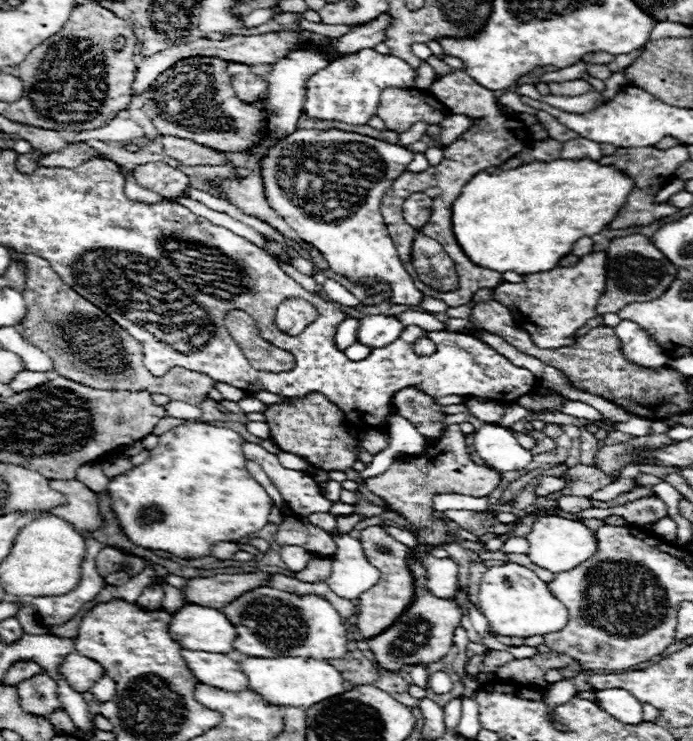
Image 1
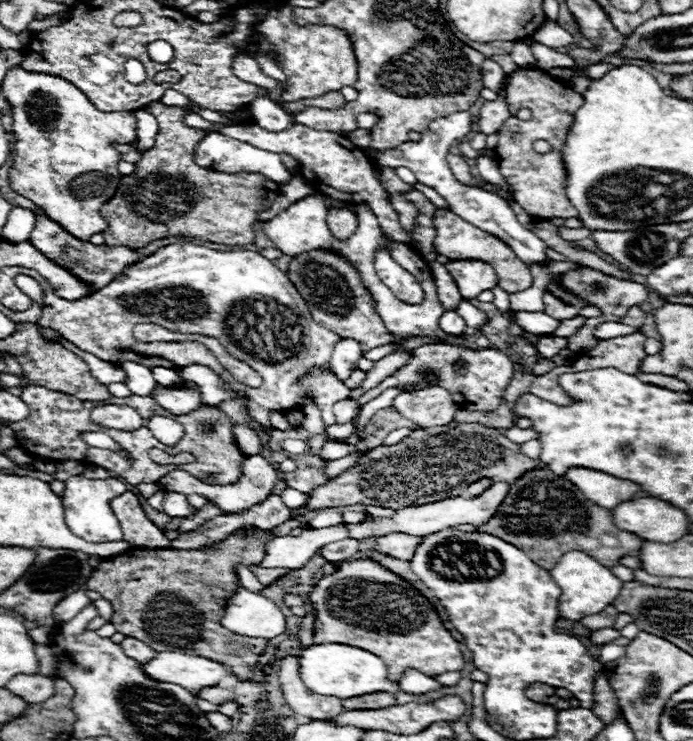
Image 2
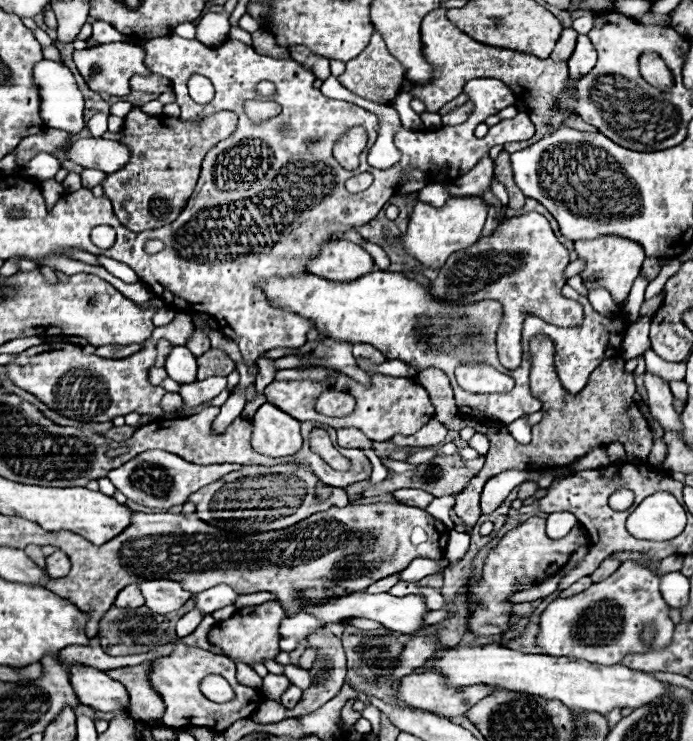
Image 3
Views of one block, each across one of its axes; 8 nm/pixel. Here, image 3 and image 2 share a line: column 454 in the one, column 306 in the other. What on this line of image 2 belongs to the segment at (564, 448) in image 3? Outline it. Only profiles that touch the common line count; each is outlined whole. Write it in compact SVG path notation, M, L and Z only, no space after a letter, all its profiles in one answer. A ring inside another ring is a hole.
M312 402L304 404L302 412L304 412L304 422L302 422L302 428L304 430L313 434L321 434L326 431L326 426L324 426L324 422L320 418L320 410ZM464 422L438 428L420 428L396 446L374 448L372 452L364 454L356 466L322 484L322 488L314 488L314 492L308 496L308 504L292 510L290 518L302 516L310 510L350 504L368 504L392 510L422 506L426 502L440 502L450 496L462 496L464 488L482 478L492 478L496 482L506 480L512 484L512 480L518 480L518 476L538 466L538 460L520 454L518 444L510 442L506 436L500 436L496 428Z

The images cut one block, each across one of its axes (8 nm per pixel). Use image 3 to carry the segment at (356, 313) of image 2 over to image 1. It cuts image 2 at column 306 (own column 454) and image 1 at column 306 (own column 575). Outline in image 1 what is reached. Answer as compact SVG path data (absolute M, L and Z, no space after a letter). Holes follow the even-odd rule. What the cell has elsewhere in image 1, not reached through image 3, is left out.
M288 298L278 306L276 312L276 324L278 328L282 328L282 332L286 334L298 334L302 332L308 324L312 324L318 318L318 310L302 300L302 298Z

